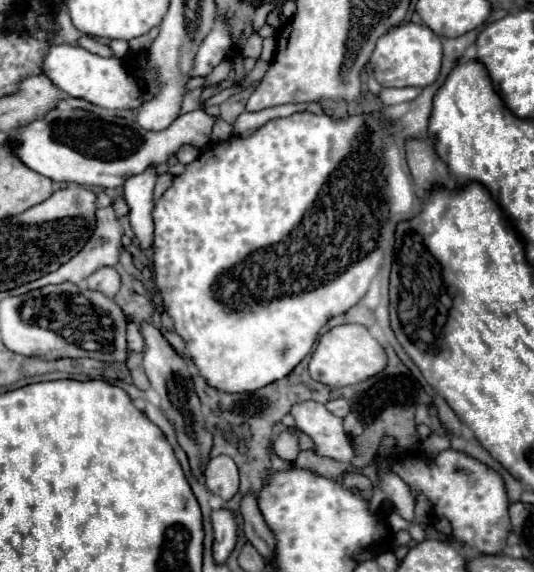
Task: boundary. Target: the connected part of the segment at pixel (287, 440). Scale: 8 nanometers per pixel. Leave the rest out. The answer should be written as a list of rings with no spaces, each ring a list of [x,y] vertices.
[[[291,430],[281,432],[281,436],[273,442],[273,450],[275,450],[275,454],[279,458],[293,462],[297,458],[297,454],[299,454],[299,450],[297,450],[297,438],[293,436],[293,432]]]

